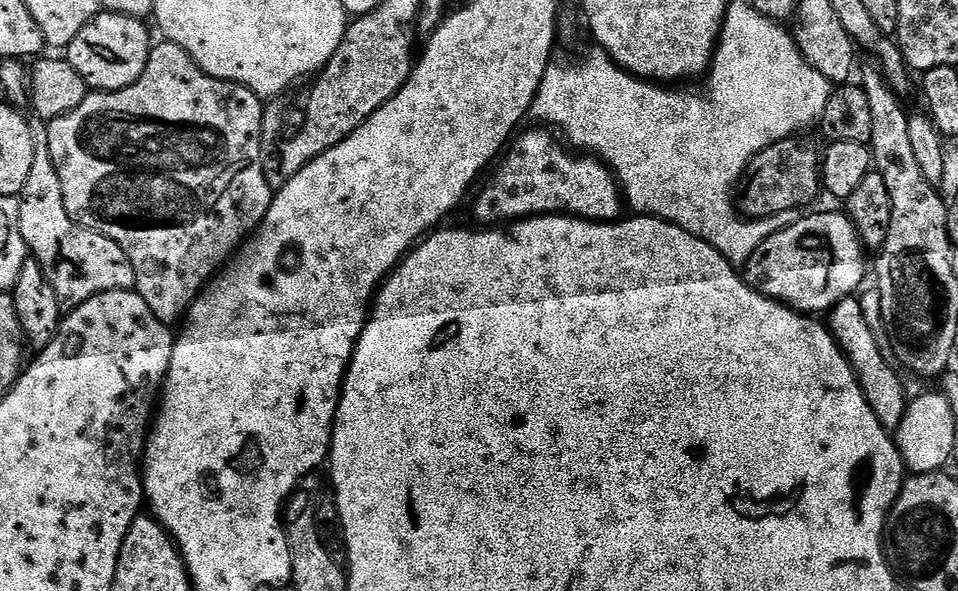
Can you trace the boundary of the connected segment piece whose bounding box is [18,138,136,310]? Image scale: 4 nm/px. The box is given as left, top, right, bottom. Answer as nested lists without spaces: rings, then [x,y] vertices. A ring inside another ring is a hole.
[[[47,139],[36,141],[34,166],[30,166],[30,178],[26,178],[26,186],[20,191],[18,199],[18,226],[22,230],[22,238],[31,259],[38,261],[50,286],[54,286],[61,309],[77,308],[98,294],[135,289],[134,266],[130,266],[130,258],[126,258],[122,246],[118,246],[118,242],[110,242],[110,238],[94,230],[75,224],[70,214],[66,214],[62,182],[58,182],[58,170],[54,170]]]

